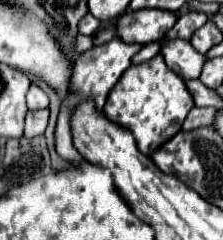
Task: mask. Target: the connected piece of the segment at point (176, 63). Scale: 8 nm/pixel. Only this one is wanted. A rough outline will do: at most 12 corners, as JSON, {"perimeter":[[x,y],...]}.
{"perimeter":[[185,39],[161,41],[167,67],[197,79],[205,55]]}

